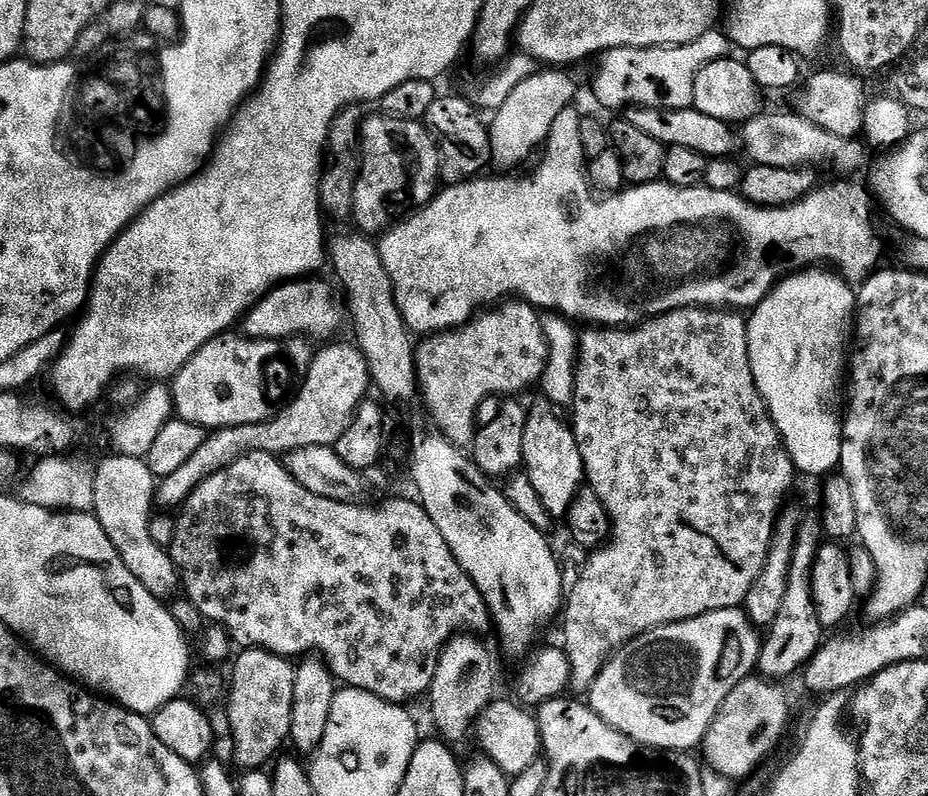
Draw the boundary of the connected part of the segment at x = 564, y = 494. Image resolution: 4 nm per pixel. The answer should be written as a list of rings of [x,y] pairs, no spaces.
[[[533,411],[528,417],[524,435],[523,471],[530,478],[542,506],[553,518],[567,517],[576,493],[585,483],[584,463],[578,450],[576,436],[571,427],[560,420],[555,420],[548,412]]]

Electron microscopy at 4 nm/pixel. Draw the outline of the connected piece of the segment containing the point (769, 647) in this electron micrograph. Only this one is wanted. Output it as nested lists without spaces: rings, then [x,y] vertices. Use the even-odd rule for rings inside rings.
[[[805,515],[800,521],[794,542],[794,558],[790,558],[790,578],[786,586],[786,595],[782,597],[782,606],[778,609],[778,618],[767,629],[760,646],[758,672],[765,680],[784,682],[787,676],[801,671],[805,664],[812,661],[814,655],[826,639],[826,629],[820,623],[820,615],[812,597],[812,567],[818,558],[820,545],[825,543],[824,528],[820,525],[819,515]]]

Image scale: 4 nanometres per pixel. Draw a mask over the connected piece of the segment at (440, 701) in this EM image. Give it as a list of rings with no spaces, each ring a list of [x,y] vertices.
[[[457,634],[448,641],[440,654],[440,661],[434,670],[432,686],[426,693],[426,700],[432,703],[432,720],[436,723],[439,739],[469,739],[476,723],[476,717],[485,706],[491,704],[496,688],[496,672],[492,669],[492,656],[484,644],[472,634]]]

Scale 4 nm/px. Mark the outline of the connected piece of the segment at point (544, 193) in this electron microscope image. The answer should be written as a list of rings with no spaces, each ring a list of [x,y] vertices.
[[[569,106],[558,114],[551,130],[551,137],[542,148],[544,157],[541,158],[540,165],[533,170],[532,176],[496,174],[500,176],[492,176],[489,180],[484,180],[485,178],[465,180],[463,184],[445,187],[443,190],[437,191],[428,204],[413,211],[407,218],[401,219],[404,220],[401,224],[399,221],[379,237],[380,257],[385,270],[392,277],[396,303],[400,305],[400,311],[406,317],[406,323],[413,333],[435,334],[455,330],[461,324],[466,324],[473,319],[478,310],[495,306],[505,298],[519,298],[523,303],[531,304],[537,310],[543,310],[548,314],[559,314],[572,322],[581,320],[582,323],[588,324],[584,326],[627,330],[643,324],[646,320],[651,320],[653,316],[665,316],[668,312],[679,308],[718,308],[721,310],[745,310],[744,308],[748,308],[747,310],[755,310],[785,276],[811,269],[813,266],[831,266],[853,286],[867,280],[873,272],[881,267],[880,259],[884,256],[884,244],[880,241],[880,232],[876,229],[875,222],[872,221],[874,197],[863,183],[860,183],[861,185],[847,184],[844,181],[847,179],[844,178],[837,179],[840,180],[837,184],[828,184],[825,188],[817,187],[798,202],[787,204],[781,208],[754,206],[736,192],[710,190],[703,186],[676,188],[667,182],[638,184],[601,199],[604,201],[599,204],[590,187],[586,171],[586,157],[580,148],[582,116],[574,109],[575,107]]]

